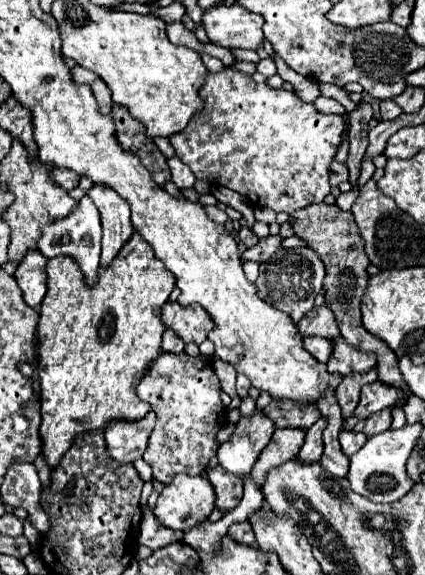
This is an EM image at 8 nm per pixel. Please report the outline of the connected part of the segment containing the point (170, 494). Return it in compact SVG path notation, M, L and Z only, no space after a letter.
M179 473L171 485L161 491L153 513L163 527L189 531L197 523L207 521L215 507L213 503L215 491L207 479Z

